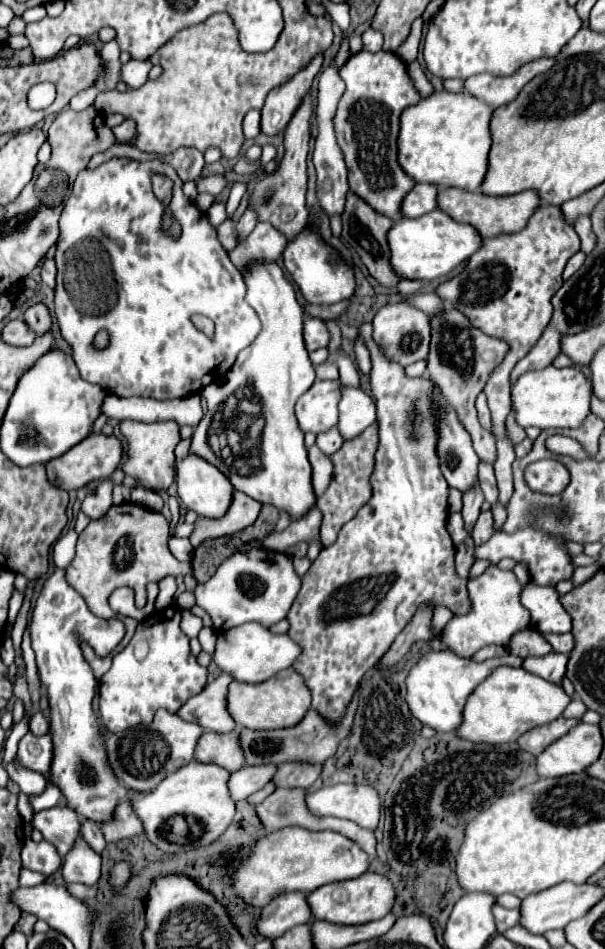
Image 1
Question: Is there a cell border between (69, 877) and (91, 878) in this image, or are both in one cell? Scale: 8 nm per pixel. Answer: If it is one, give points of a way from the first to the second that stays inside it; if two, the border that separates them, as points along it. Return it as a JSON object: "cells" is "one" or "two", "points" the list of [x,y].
{"cells":"one","points":[[80,878]]}

